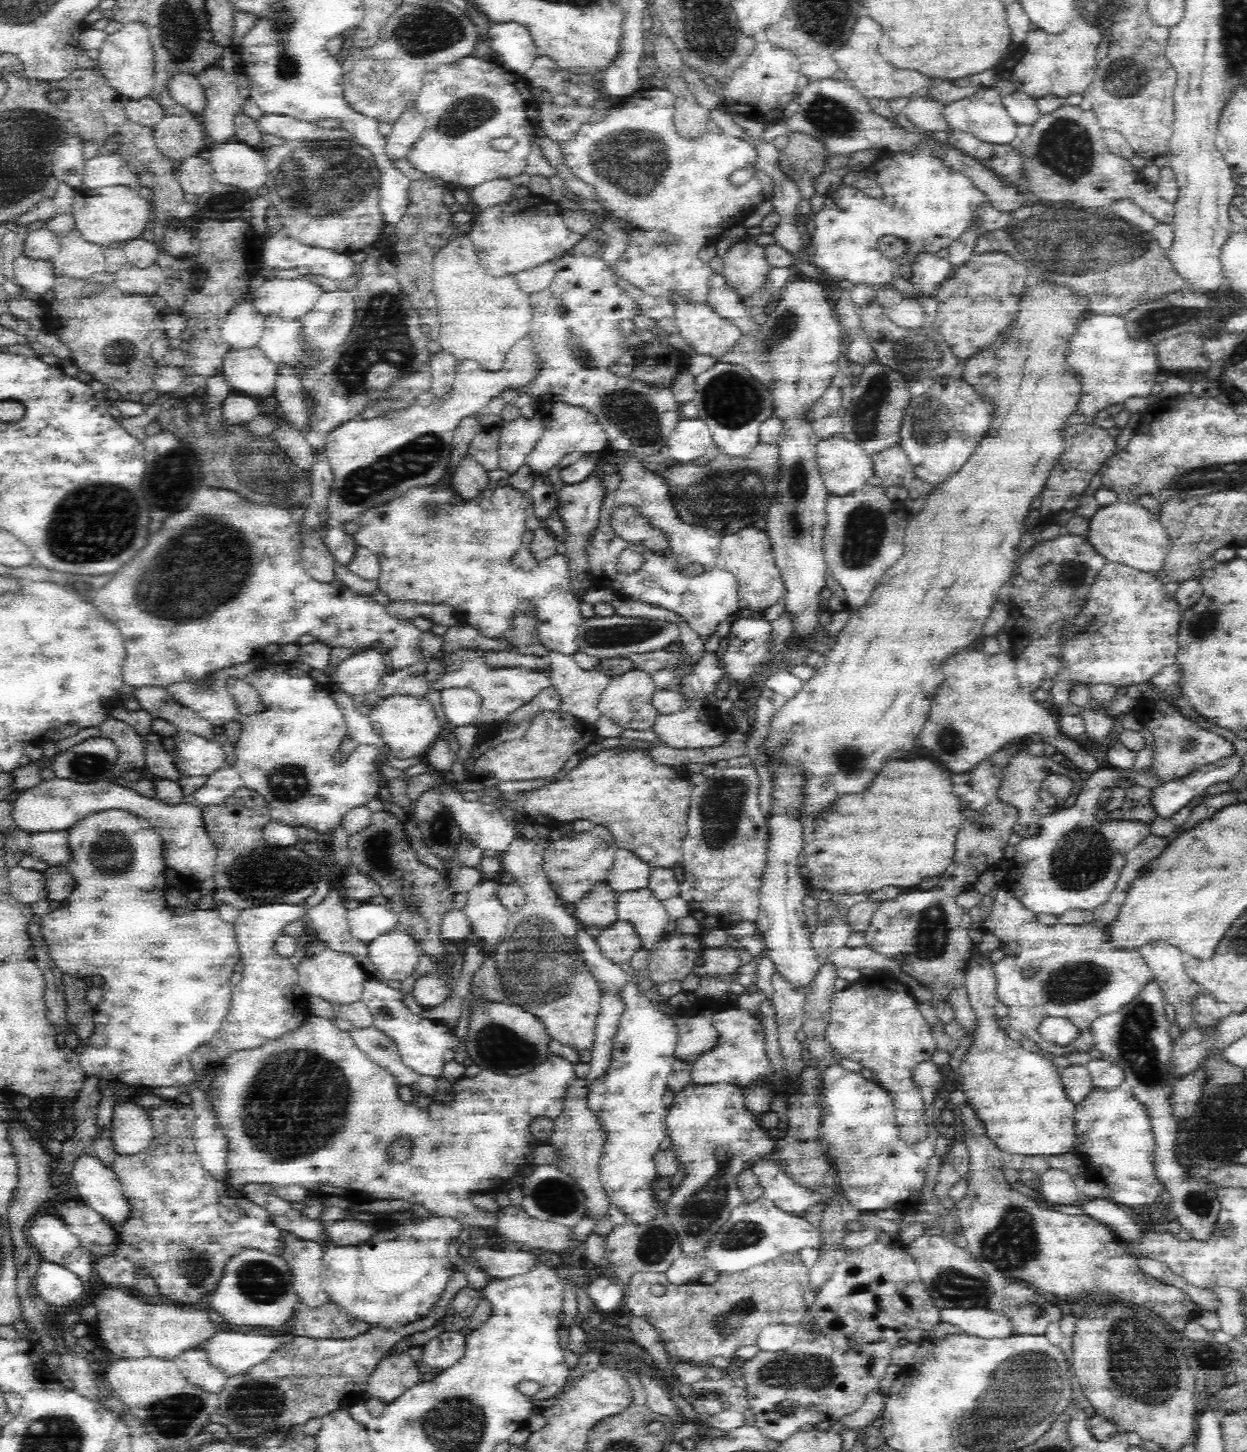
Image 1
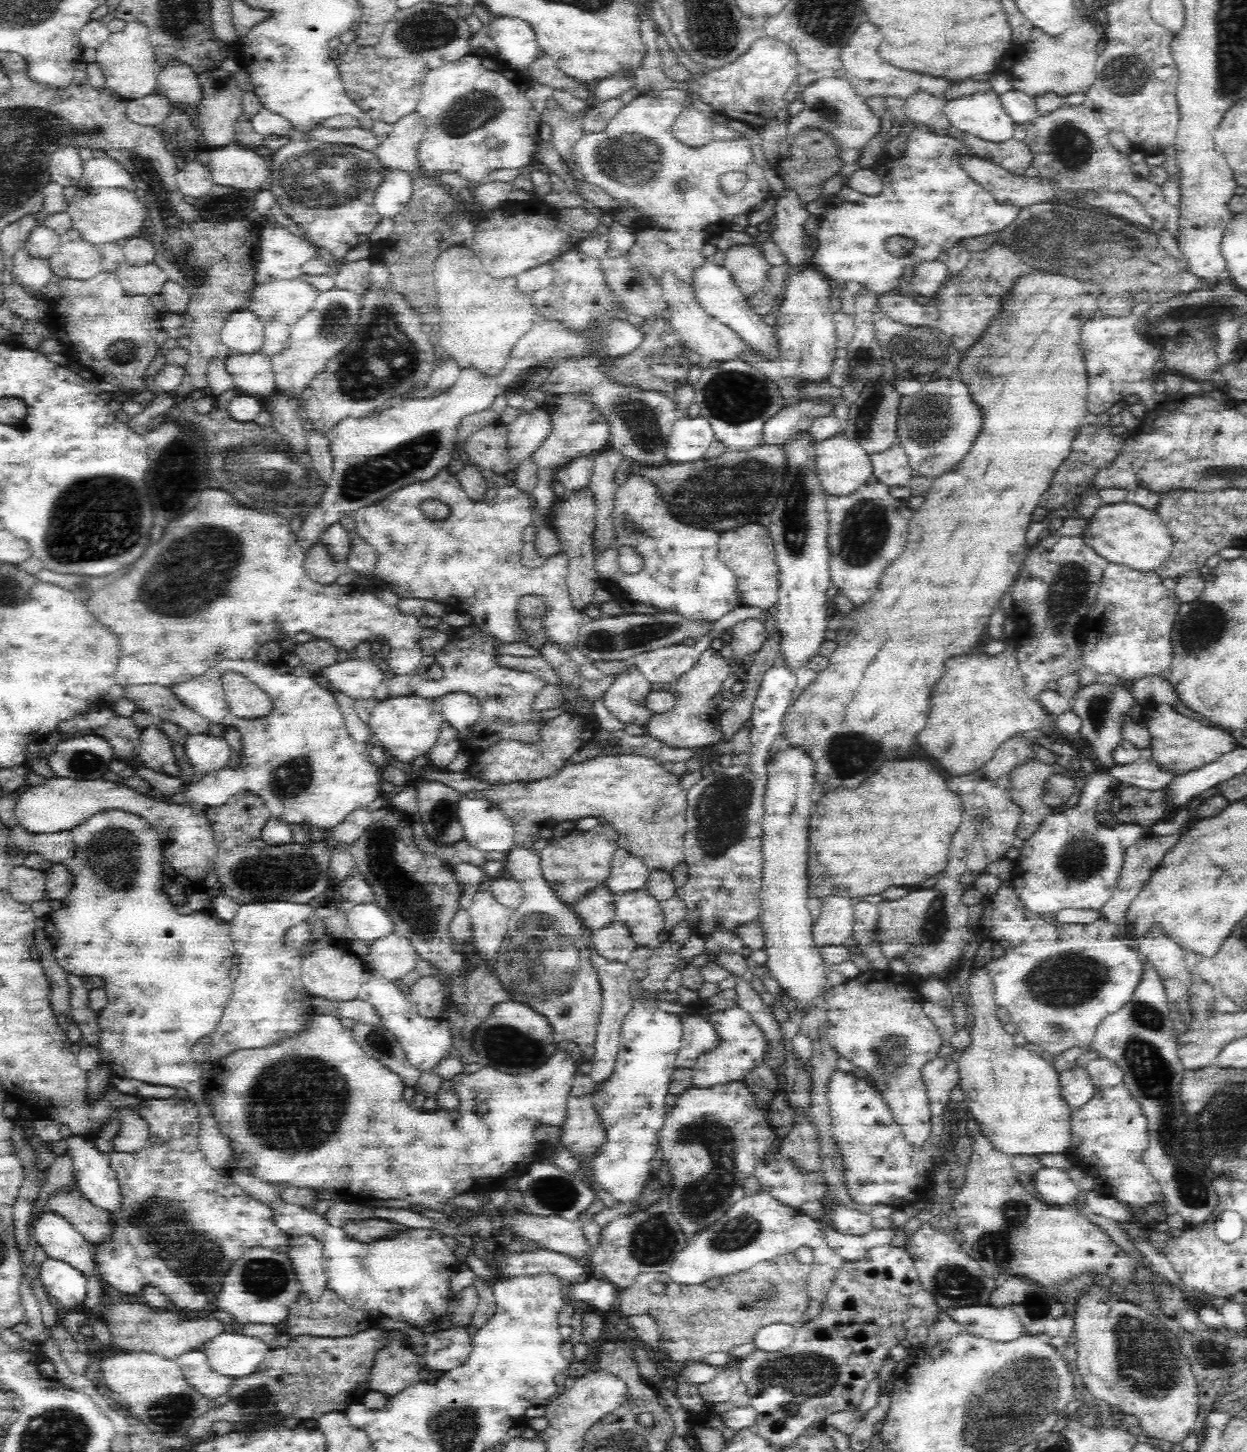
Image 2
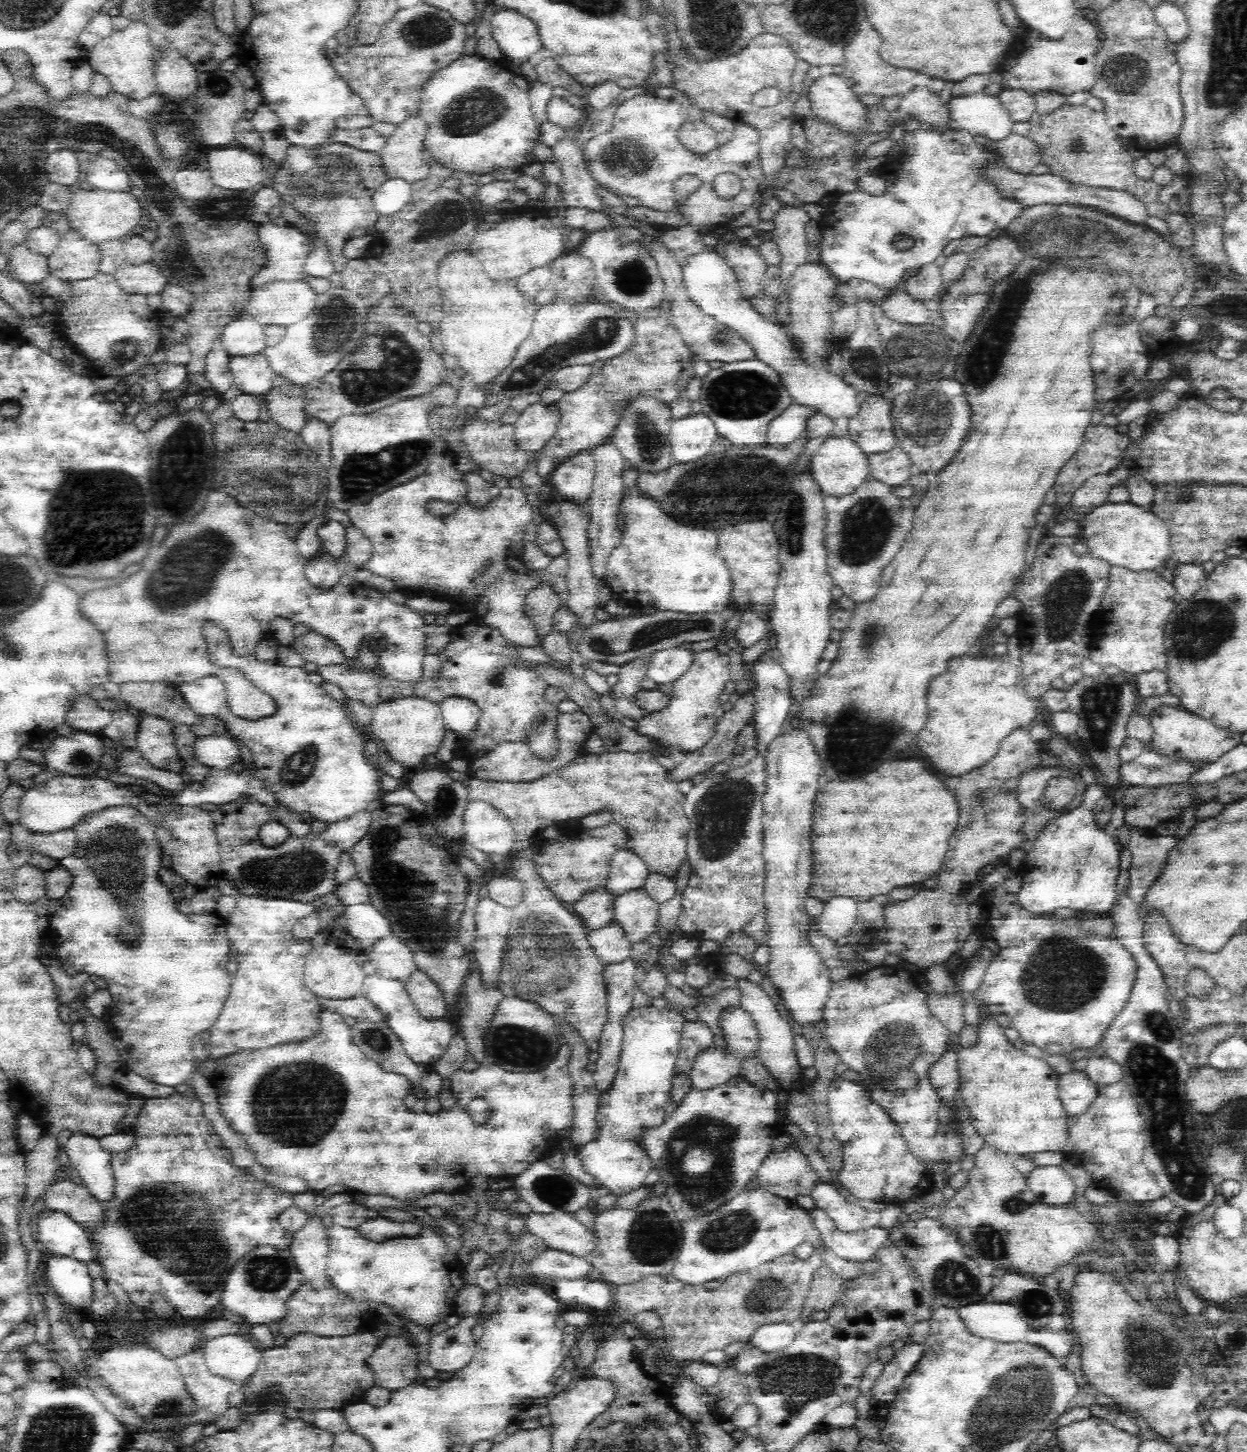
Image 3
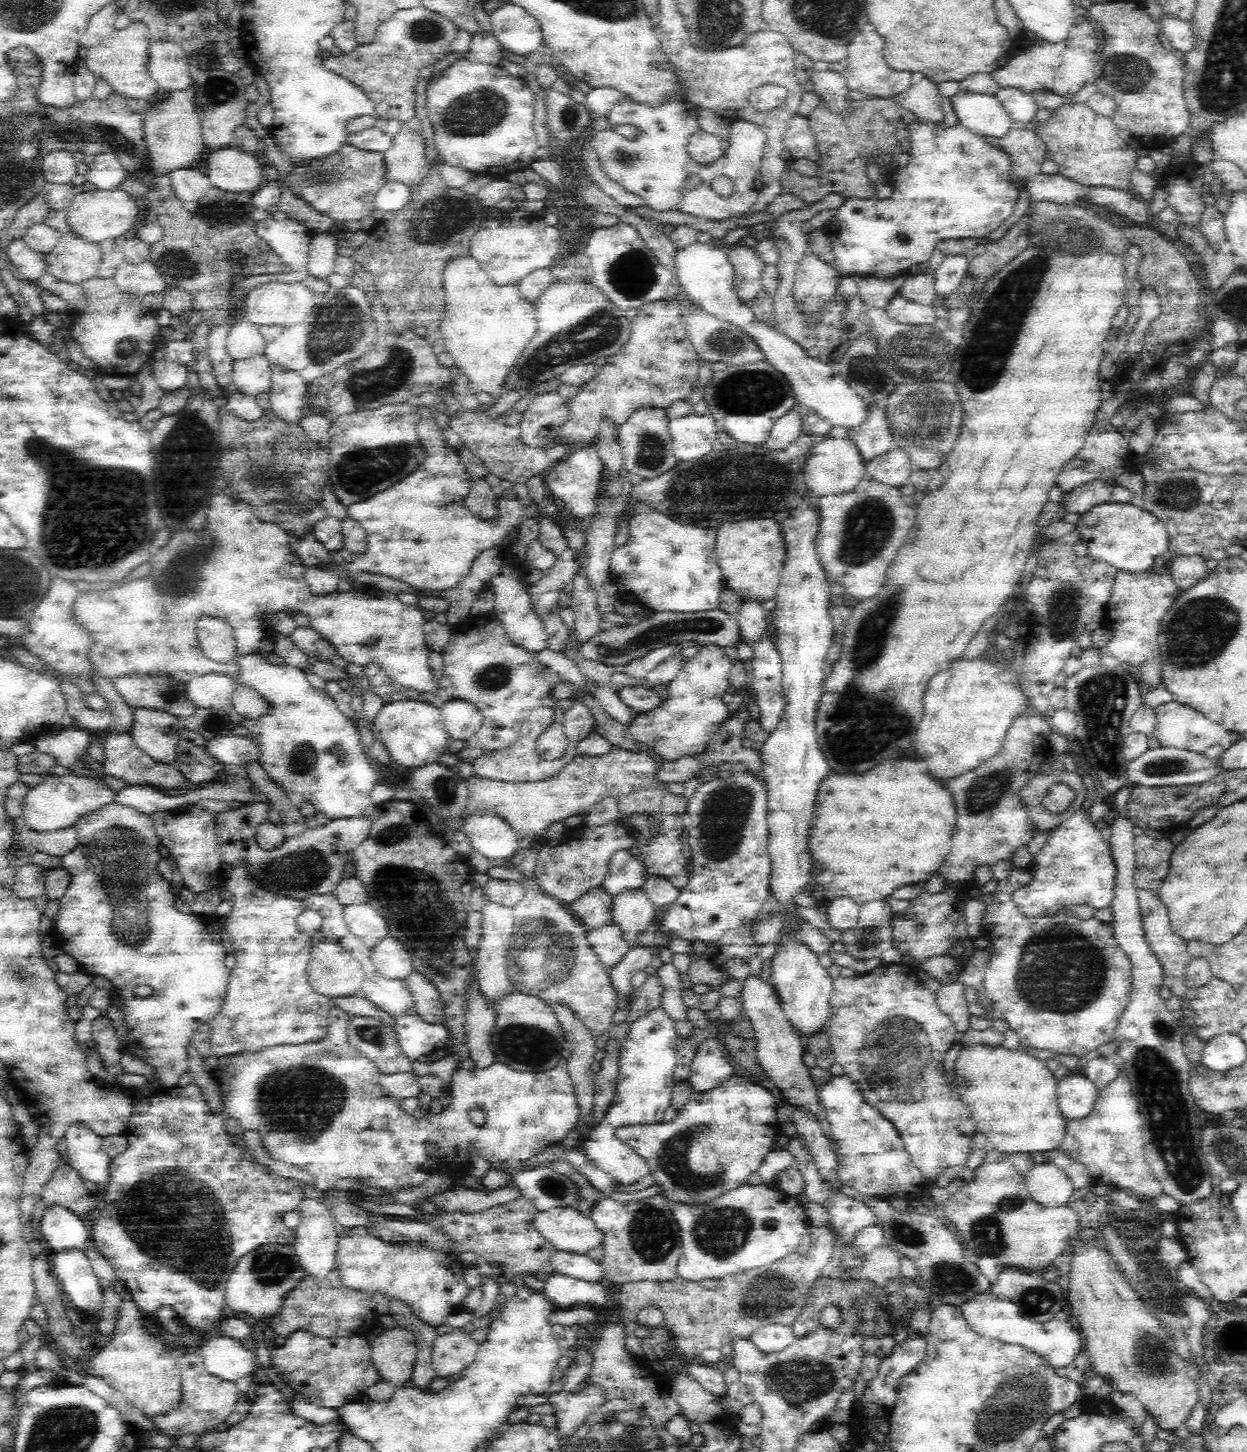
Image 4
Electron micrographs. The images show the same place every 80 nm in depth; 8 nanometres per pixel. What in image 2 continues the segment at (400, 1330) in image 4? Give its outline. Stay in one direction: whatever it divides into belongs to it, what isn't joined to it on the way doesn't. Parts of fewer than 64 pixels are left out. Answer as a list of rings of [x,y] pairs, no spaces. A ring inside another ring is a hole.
[[[400,1338],[388,1339],[387,1343],[374,1355],[369,1380],[370,1390],[380,1391],[388,1395],[388,1398],[393,1397],[395,1394],[402,1392],[406,1387],[421,1382],[418,1378],[421,1366],[421,1357],[416,1355],[416,1352],[411,1347],[404,1345]]]

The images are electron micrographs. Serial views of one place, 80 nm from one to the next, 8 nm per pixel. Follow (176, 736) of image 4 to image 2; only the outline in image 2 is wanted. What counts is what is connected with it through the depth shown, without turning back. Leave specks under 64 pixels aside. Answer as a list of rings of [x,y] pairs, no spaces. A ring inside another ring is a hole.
[[[160,721],[150,724],[140,732],[136,758],[142,759],[152,770],[180,778],[172,744]]]

